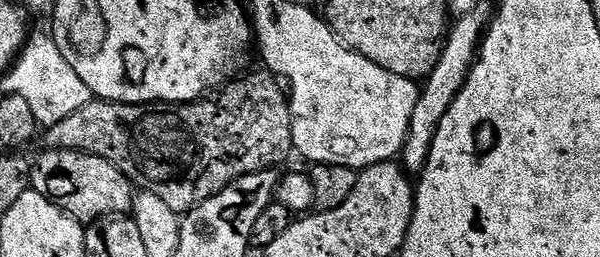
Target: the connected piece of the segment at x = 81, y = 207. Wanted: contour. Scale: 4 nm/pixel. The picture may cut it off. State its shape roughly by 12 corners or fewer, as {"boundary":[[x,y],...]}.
{"boundary":[[44,149],[31,189],[84,224],[123,216],[133,184],[109,160]]}

